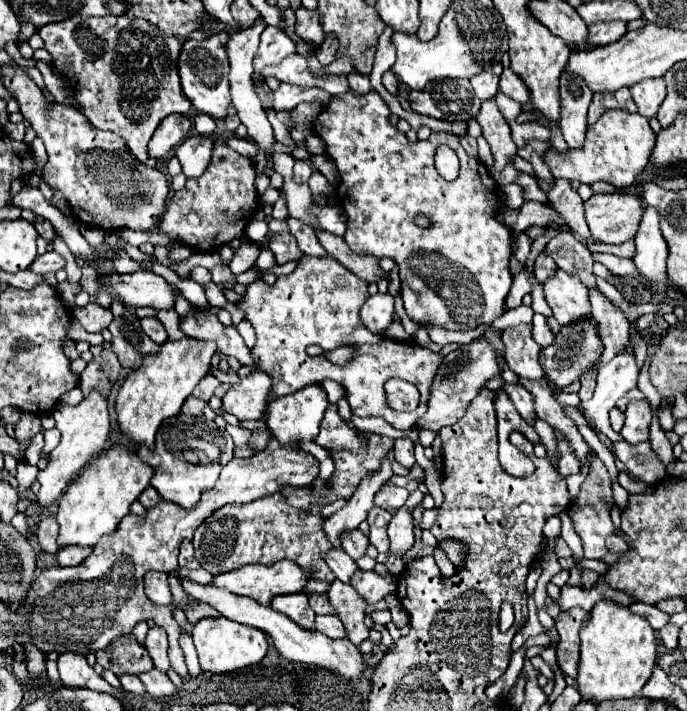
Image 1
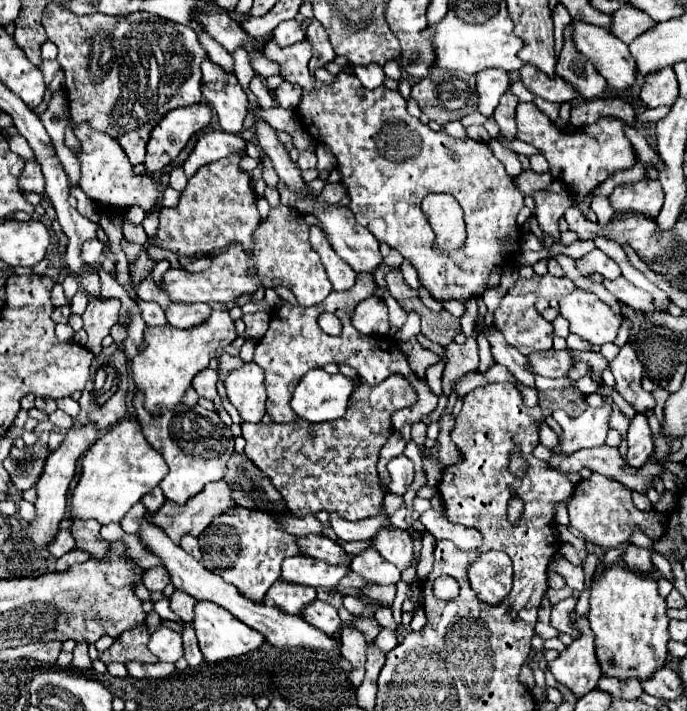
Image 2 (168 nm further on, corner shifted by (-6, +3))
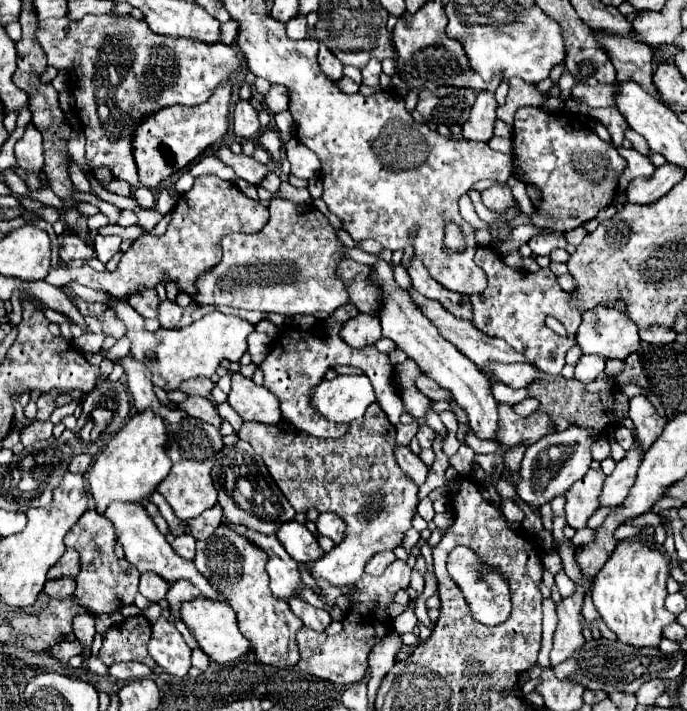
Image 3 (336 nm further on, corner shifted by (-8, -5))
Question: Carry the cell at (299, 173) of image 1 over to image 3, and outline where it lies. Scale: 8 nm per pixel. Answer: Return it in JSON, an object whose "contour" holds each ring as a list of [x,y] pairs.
{"contour":[[[292,138],[288,142],[284,142],[284,150],[286,150],[286,158],[292,164],[292,174],[298,178],[318,178],[320,176],[320,162],[318,156],[308,150],[304,144],[300,144],[300,140]]]}

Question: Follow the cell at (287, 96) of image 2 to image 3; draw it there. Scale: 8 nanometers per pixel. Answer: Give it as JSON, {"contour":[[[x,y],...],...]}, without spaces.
{"contour":[[[272,84],[270,90],[264,94],[266,106],[272,110],[272,114],[288,110],[288,90],[280,84]]]}

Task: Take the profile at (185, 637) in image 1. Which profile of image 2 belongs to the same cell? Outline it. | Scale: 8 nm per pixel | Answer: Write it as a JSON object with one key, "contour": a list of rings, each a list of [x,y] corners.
{"contour":[[[174,592],[172,598],[170,598],[170,608],[174,614],[178,614],[184,624],[188,626],[194,626],[194,604],[196,600],[192,596],[186,596],[186,592]]]}

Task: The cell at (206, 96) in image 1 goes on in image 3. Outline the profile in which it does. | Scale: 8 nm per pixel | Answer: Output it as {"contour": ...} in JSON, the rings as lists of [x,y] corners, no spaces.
{"contour":[[[240,100],[234,106],[234,134],[242,136],[242,138],[252,138],[256,134],[260,134],[262,126],[258,120],[258,112],[250,106],[250,102]]]}

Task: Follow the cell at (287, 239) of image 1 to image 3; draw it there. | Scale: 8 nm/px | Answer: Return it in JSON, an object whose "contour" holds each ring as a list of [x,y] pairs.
{"contour":[[[274,198],[270,202],[270,220],[268,224],[256,234],[228,234],[222,240],[224,258],[222,262],[206,272],[196,282],[198,294],[194,302],[204,306],[230,306],[242,310],[262,310],[262,312],[278,312],[284,316],[296,314],[310,314],[316,320],[326,320],[332,316],[340,306],[348,304],[346,282],[336,274],[338,262],[344,258],[342,242],[336,242],[336,230],[330,226],[328,218],[314,208],[312,204],[296,204],[288,200]]]}

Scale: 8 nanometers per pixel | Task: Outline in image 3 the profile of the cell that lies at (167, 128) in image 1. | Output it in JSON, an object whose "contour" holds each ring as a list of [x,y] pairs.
{"contour":[[[224,80],[204,104],[166,106],[152,112],[152,116],[146,116],[132,134],[132,156],[138,166],[140,184],[156,190],[166,178],[192,164],[208,146],[216,144],[228,132],[228,114],[232,106],[230,98],[232,82]]]}

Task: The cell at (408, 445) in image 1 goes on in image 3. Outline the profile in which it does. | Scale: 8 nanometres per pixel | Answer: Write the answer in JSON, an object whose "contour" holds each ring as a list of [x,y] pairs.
{"contour":[[[422,426],[420,428],[420,432],[416,434],[416,438],[418,438],[418,442],[420,442],[420,448],[430,448],[432,446],[432,442],[434,442],[434,430],[430,428],[430,426]]]}

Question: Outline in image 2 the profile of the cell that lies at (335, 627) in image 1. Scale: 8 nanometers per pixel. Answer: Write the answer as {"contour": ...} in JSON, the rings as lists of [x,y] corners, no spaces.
{"contour":[[[314,600],[312,608],[306,610],[302,616],[306,616],[306,620],[310,620],[310,624],[314,624],[316,628],[320,628],[322,632],[326,632],[330,636],[334,636],[342,624],[336,608],[322,600]]]}

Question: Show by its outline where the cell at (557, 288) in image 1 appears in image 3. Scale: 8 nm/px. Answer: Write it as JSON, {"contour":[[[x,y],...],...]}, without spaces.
{"contour":[[[618,310],[582,316],[576,340],[584,354],[600,354],[616,360],[626,360],[640,348],[638,326]]]}

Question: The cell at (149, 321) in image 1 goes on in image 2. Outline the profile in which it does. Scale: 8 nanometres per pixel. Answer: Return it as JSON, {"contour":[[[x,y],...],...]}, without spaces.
{"contour":[[[138,302],[142,308],[142,318],[146,320],[148,326],[166,326],[168,320],[164,316],[164,310],[156,302]]]}

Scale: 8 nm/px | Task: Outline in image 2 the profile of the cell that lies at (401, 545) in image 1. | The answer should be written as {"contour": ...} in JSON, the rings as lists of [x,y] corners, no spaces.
{"contour":[[[386,526],[374,536],[372,544],[398,570],[406,570],[412,560],[412,536],[408,530]]]}

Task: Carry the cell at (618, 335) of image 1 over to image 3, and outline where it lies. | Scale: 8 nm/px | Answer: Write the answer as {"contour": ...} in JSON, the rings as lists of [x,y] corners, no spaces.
{"contour":[[[634,396],[630,400],[630,420],[636,426],[636,442],[642,450],[648,450],[652,442],[660,436],[660,432],[666,426],[666,420],[658,416],[654,406],[646,396]]]}

